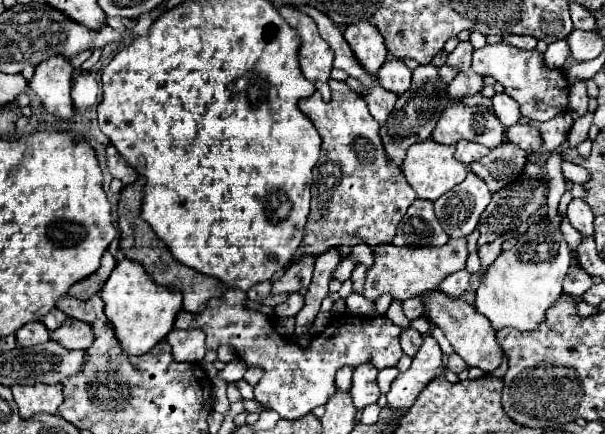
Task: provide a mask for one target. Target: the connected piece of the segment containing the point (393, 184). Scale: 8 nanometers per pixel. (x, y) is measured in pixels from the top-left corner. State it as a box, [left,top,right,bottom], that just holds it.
[294,80,416,260]

